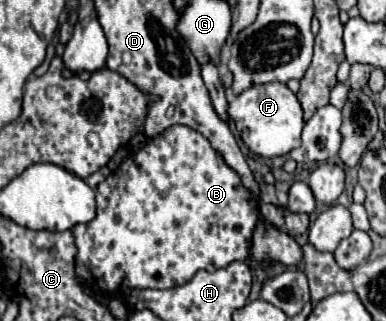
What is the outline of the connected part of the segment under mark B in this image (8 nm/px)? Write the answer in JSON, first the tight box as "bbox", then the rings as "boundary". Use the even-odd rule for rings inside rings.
{"bbox":[73,126,259,294],"boundary":[[[171,126],[165,132],[161,132],[159,136],[151,138],[141,150],[137,150],[133,154],[133,160],[123,160],[121,166],[107,176],[107,180],[103,184],[99,184],[97,190],[97,216],[87,222],[87,224],[77,224],[73,228],[73,236],[75,236],[75,244],[77,244],[77,258],[75,258],[75,272],[77,276],[95,292],[103,292],[103,294],[113,294],[121,288],[173,288],[179,284],[189,282],[199,270],[219,270],[223,266],[227,266],[229,262],[235,260],[245,260],[247,252],[249,252],[249,242],[251,242],[251,234],[255,230],[255,224],[259,220],[257,216],[257,202],[253,198],[253,192],[249,188],[245,188],[245,184],[241,182],[239,172],[235,172],[225,160],[223,156],[211,146],[211,142],[199,134],[197,130],[189,128],[189,126]]]}

